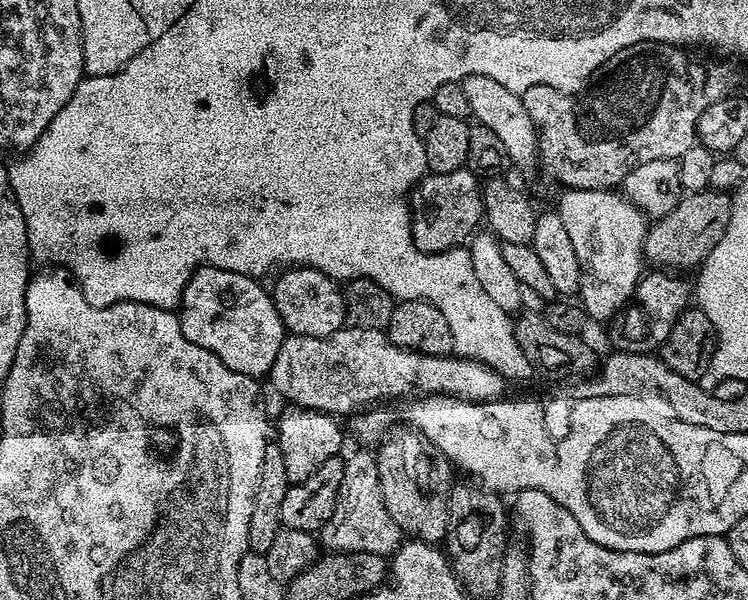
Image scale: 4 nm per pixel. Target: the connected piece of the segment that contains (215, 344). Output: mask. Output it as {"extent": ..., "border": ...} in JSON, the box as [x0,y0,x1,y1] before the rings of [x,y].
{"extent":[178,268,286,378],"border":[[[198,268],[184,288],[178,315],[182,334],[186,334],[186,338],[194,342],[194,346],[202,346],[202,350],[210,350],[210,354],[214,354],[223,364],[230,366],[230,370],[238,370],[238,374],[264,378],[274,366],[274,358],[278,358],[278,350],[282,350],[286,329],[272,301],[271,291],[267,287],[263,288],[260,283],[257,277],[230,270]]]}

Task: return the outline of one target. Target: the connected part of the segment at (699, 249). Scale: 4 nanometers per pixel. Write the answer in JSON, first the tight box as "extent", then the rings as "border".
{"extent":[644,190,732,270],"border":[[[709,190],[685,195],[661,220],[655,221],[644,236],[644,259],[656,270],[680,270],[703,264],[704,259],[718,246],[732,213],[732,196]]]}

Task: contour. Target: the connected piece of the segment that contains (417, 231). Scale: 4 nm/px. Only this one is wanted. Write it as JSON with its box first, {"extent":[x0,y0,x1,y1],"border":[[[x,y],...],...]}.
{"extent":[410,166,484,252],"border":[[[467,166],[450,174],[425,175],[410,193],[410,215],[412,240],[423,252],[445,252],[461,247],[473,235],[472,227],[484,220],[481,181]]]}

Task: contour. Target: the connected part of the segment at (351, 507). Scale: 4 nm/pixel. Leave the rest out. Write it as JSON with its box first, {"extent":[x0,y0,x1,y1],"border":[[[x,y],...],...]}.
{"extent":[318,448,402,558],"border":[[[360,448],[349,456],[343,457],[342,486],[338,490],[336,512],[330,517],[327,524],[320,529],[318,540],[328,552],[373,552],[388,558],[395,553],[402,543],[402,533],[398,522],[390,518],[390,510],[386,510],[386,502],[382,502],[382,490],[378,486],[378,468],[375,455],[371,451]]]}

